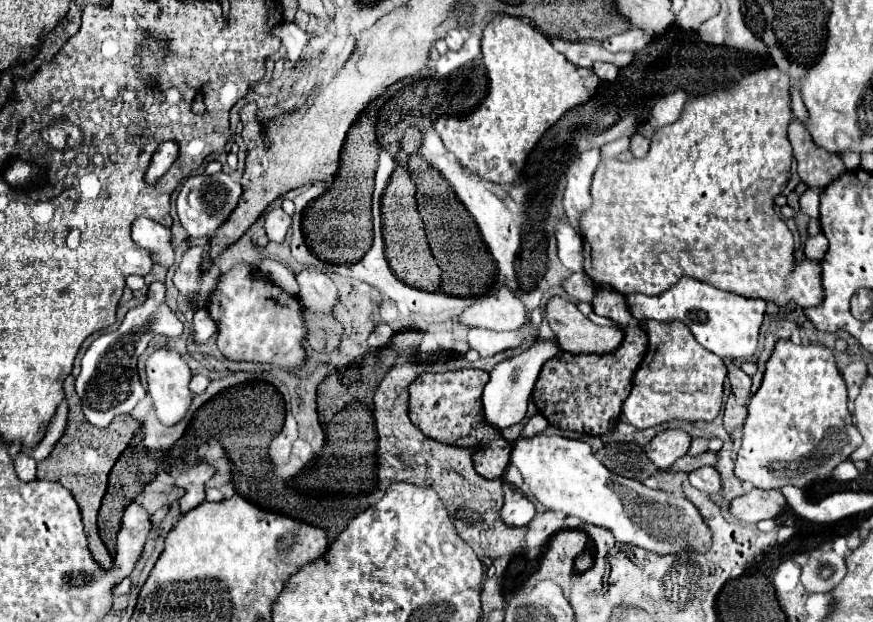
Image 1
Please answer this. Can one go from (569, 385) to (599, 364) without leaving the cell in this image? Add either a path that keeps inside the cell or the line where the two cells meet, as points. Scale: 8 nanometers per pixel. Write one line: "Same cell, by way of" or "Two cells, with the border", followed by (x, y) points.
Same cell, by way of (586, 378)

